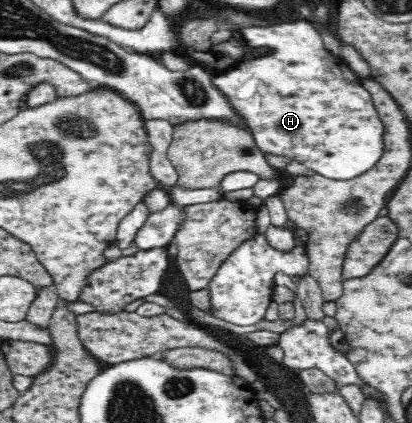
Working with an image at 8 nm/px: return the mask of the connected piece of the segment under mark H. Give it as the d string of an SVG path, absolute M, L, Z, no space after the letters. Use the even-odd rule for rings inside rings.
M299 20L271 28L243 28L243 36L251 46L271 50L271 56L261 55L261 58L257 54L255 60L247 60L237 68L223 70L223 74L213 76L213 84L229 98L241 121L245 120L256 146L264 154L289 158L332 180L350 180L372 170L385 150L382 120L357 73L340 56L333 56L331 51L323 48L323 40L317 30L309 22Z

